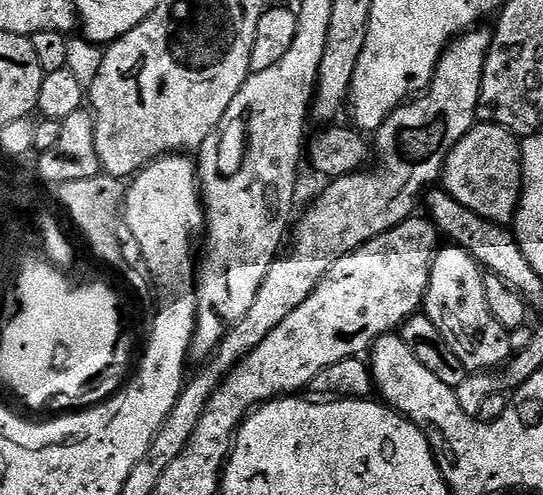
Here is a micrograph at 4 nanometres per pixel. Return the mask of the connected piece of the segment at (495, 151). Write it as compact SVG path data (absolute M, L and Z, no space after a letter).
M497 124L474 125L453 148L444 164L444 191L484 220L508 225L521 200L522 158L520 139Z

